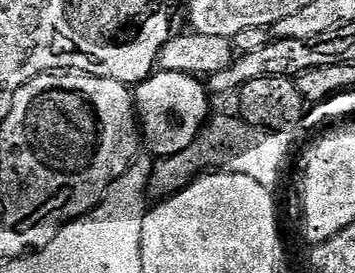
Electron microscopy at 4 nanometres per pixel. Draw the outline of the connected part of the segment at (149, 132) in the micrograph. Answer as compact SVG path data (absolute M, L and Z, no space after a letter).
M159 69L144 82L137 83L132 99L140 119L140 134L151 155L157 159L173 158L180 152L195 145L198 133L206 122L210 102L206 99L208 90L193 74L181 74L171 70Z

